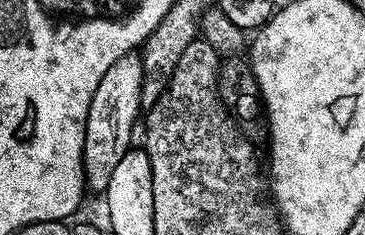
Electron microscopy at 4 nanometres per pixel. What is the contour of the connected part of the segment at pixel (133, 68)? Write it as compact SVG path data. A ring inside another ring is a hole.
M141 55L121 56L112 66L108 66L108 70L104 70L104 78L100 78L96 94L92 94L92 106L88 106L82 174L85 187L89 191L91 188L98 194L105 193L120 158L132 148L130 139L134 136L134 123L138 120L138 112L142 111Z

